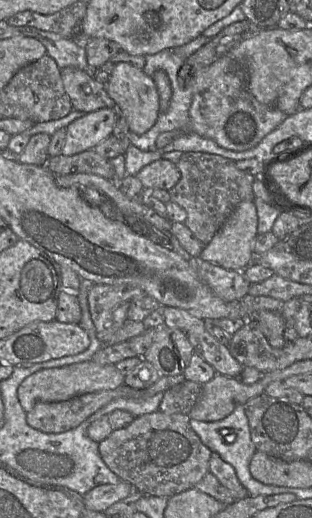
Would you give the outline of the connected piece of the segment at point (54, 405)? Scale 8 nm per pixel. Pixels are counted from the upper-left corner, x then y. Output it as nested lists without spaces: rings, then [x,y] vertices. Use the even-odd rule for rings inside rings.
[[[183,374],[175,376],[161,376],[153,385],[145,389],[134,389],[125,384],[105,391],[87,393],[67,401],[37,403],[32,410],[26,413],[26,421],[29,426],[45,433],[63,433],[76,428],[92,414],[118,398],[146,399],[157,393],[164,393],[169,388],[185,380]]]

